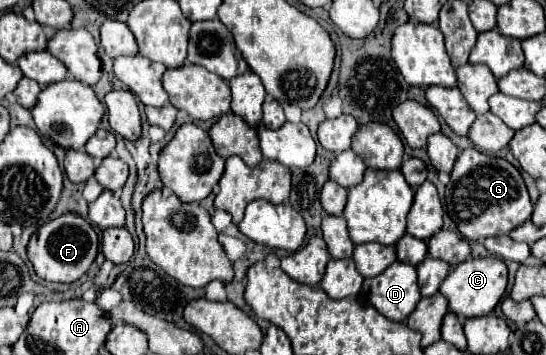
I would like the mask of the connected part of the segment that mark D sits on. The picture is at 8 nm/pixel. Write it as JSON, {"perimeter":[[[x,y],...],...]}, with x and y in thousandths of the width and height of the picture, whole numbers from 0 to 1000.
{"perimeter":[[[723,735],[690,780],[668,786],[665,808],[676,854],[716,904],[738,904],[771,842],[760,752]]]}

